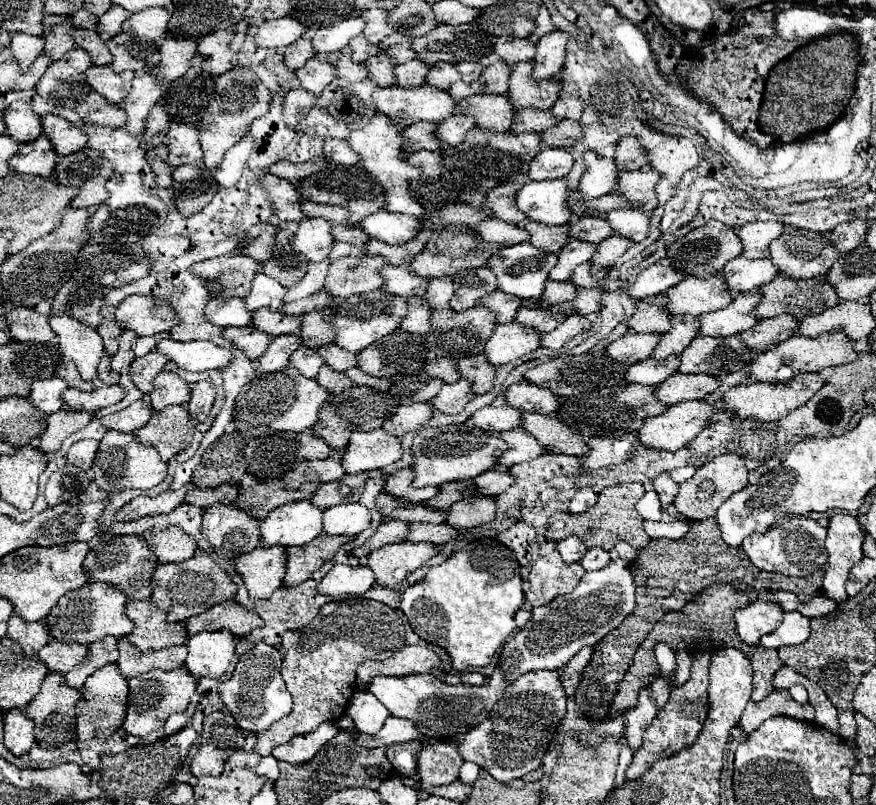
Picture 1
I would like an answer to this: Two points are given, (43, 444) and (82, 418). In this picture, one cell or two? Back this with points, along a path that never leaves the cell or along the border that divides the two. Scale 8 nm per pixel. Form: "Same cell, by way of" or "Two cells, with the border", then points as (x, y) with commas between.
Same cell, by way of (62, 427)

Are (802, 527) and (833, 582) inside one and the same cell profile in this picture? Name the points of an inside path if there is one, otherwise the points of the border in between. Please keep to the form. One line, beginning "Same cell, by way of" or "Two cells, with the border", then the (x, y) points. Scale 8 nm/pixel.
Two cells, with the border (824, 570), (828, 560), (827, 549), (825, 548), (827, 528)

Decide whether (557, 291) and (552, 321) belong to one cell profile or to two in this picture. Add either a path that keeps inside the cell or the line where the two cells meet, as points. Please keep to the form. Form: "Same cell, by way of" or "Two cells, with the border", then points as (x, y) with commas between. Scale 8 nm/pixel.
Two cells, with the border (523, 306), (540, 309), (550, 308)

